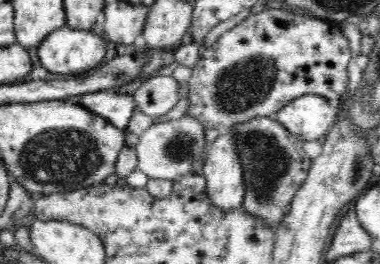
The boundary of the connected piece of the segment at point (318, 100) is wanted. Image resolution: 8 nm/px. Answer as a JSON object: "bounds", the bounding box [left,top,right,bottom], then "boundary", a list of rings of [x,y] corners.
{"bounds":[277,94,337,140],"boundary":[[[309,94],[280,109],[277,122],[301,140],[323,139],[335,121],[337,109],[321,96]]]}

